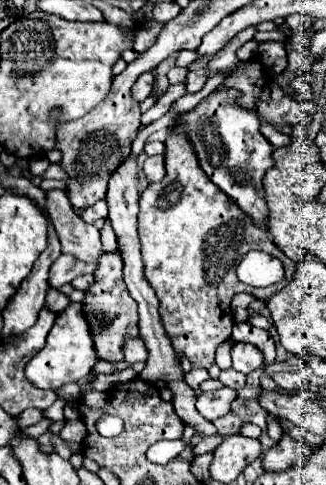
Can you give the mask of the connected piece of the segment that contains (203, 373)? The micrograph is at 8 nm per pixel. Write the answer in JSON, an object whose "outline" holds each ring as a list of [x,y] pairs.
{"outline":[[[192,369],[186,376],[185,381],[194,389],[195,395],[198,398],[202,391],[200,390],[200,384],[209,378],[208,370],[206,369]]]}

